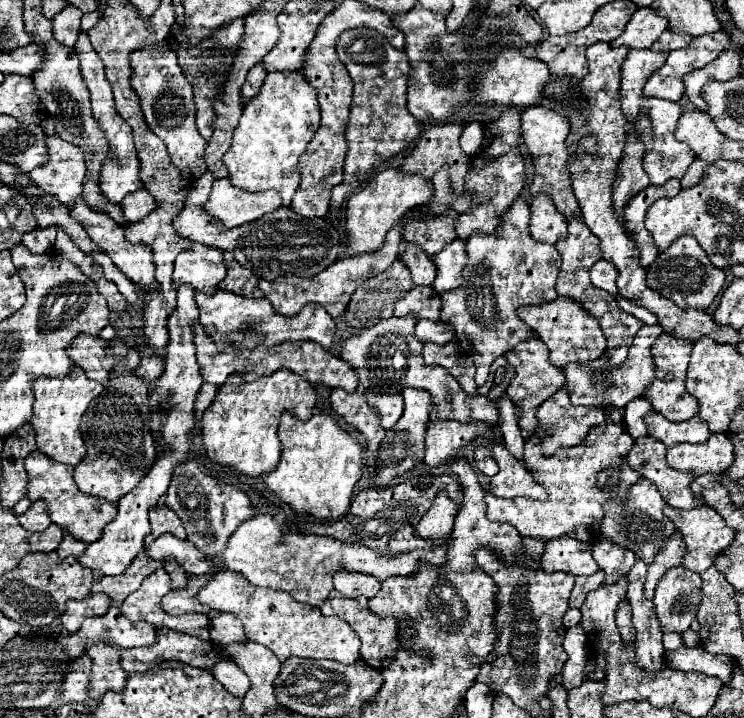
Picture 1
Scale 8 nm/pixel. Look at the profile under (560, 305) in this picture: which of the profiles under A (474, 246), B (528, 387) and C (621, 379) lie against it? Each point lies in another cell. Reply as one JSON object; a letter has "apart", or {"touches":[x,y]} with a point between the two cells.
{"A":{"touches":[528,305]},"B":{"touches":[548,353]},"C":{"touches":[583,363]}}

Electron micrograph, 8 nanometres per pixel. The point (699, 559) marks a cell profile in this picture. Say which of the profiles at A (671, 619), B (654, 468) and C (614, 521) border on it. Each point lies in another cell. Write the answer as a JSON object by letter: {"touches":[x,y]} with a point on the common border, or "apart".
{"A":{"touches":[690,569]},"B":{"touches":[683,508]},"C":{"touches":[669,518]}}

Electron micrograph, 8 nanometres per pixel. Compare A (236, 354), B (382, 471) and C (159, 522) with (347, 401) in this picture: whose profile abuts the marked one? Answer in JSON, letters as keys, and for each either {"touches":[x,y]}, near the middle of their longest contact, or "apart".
{"A":{"touches":[341,389]},"B":{"touches":[378,447]},"C":"apart"}

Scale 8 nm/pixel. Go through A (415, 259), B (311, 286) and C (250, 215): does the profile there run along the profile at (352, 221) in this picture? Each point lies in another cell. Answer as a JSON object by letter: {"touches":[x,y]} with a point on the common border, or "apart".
{"A":"apart","B":{"touches":[383,240]},"C":"apart"}

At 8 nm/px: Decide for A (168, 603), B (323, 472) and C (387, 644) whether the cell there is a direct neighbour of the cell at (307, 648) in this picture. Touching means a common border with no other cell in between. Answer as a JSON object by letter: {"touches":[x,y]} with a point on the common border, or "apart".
{"A":{"touches":[199,600]},"B":"apart","C":{"touches":[348,624]}}

